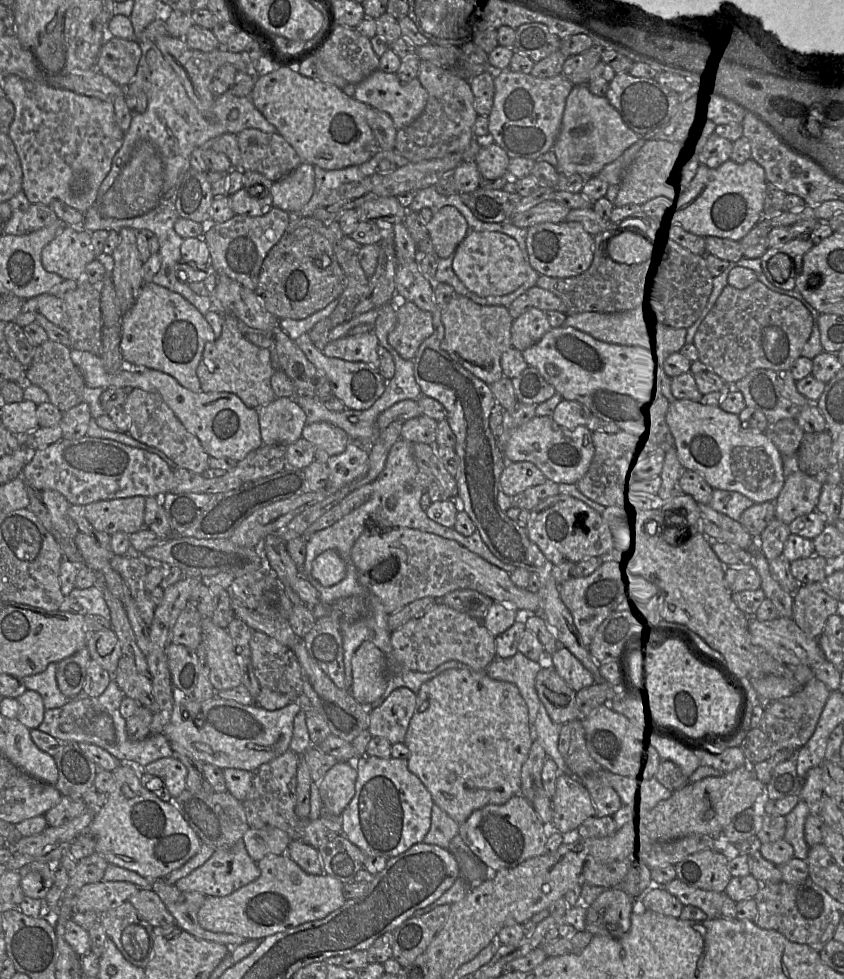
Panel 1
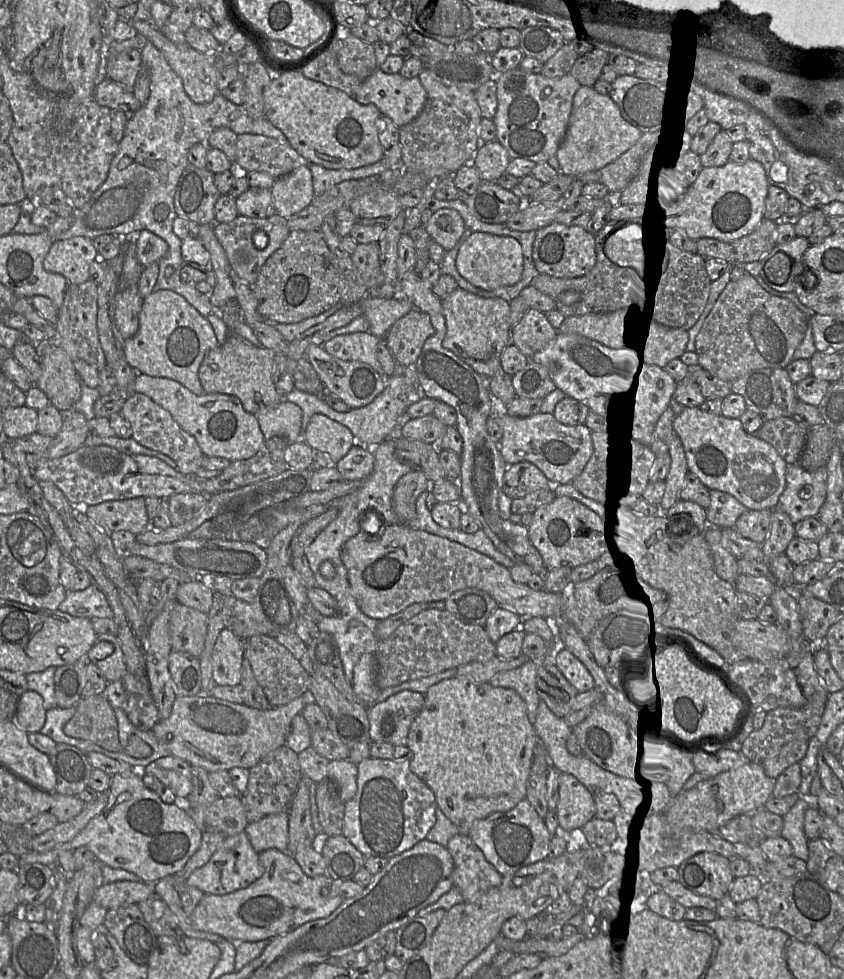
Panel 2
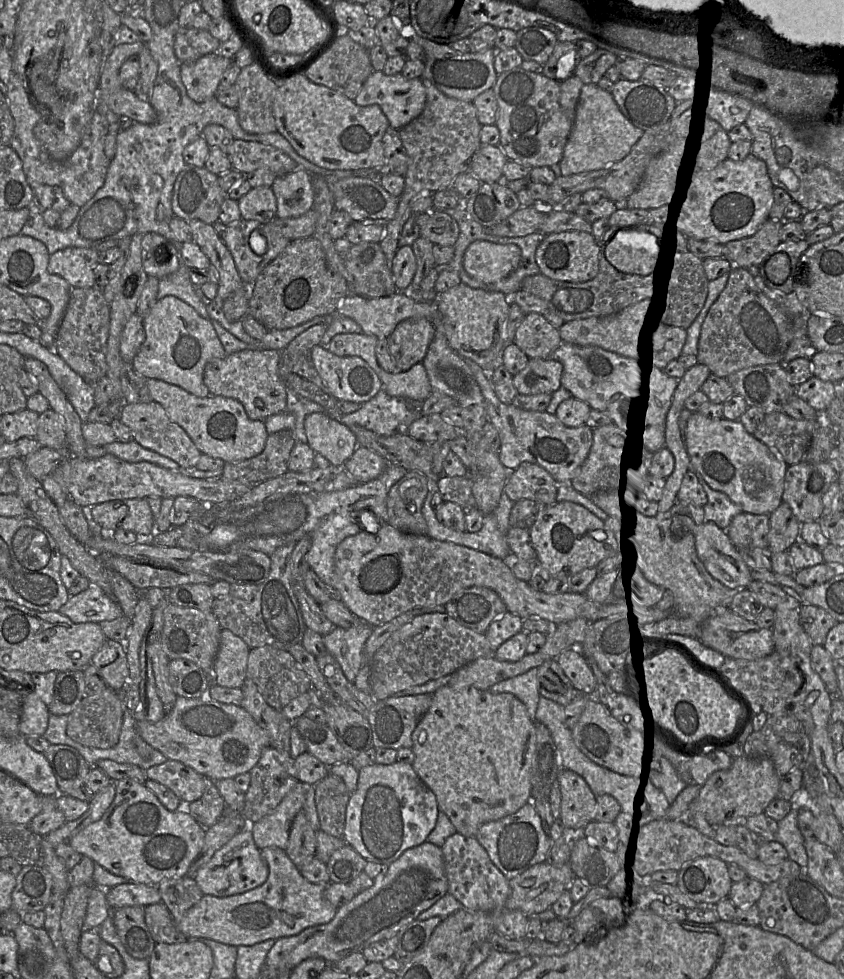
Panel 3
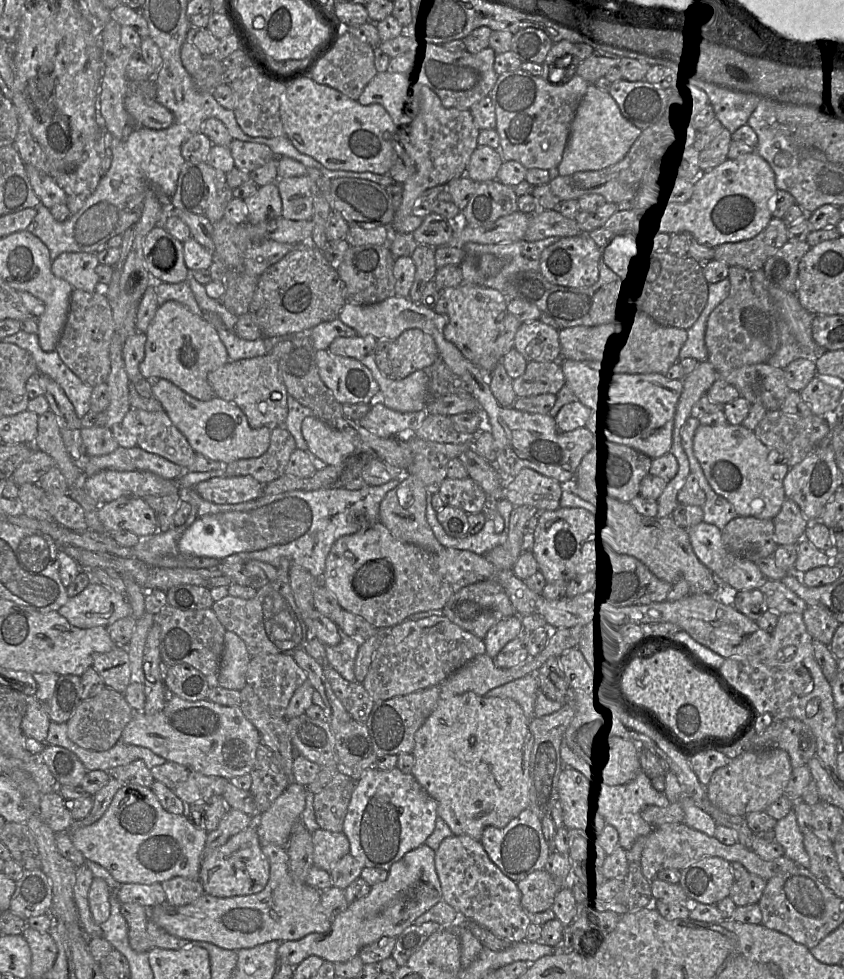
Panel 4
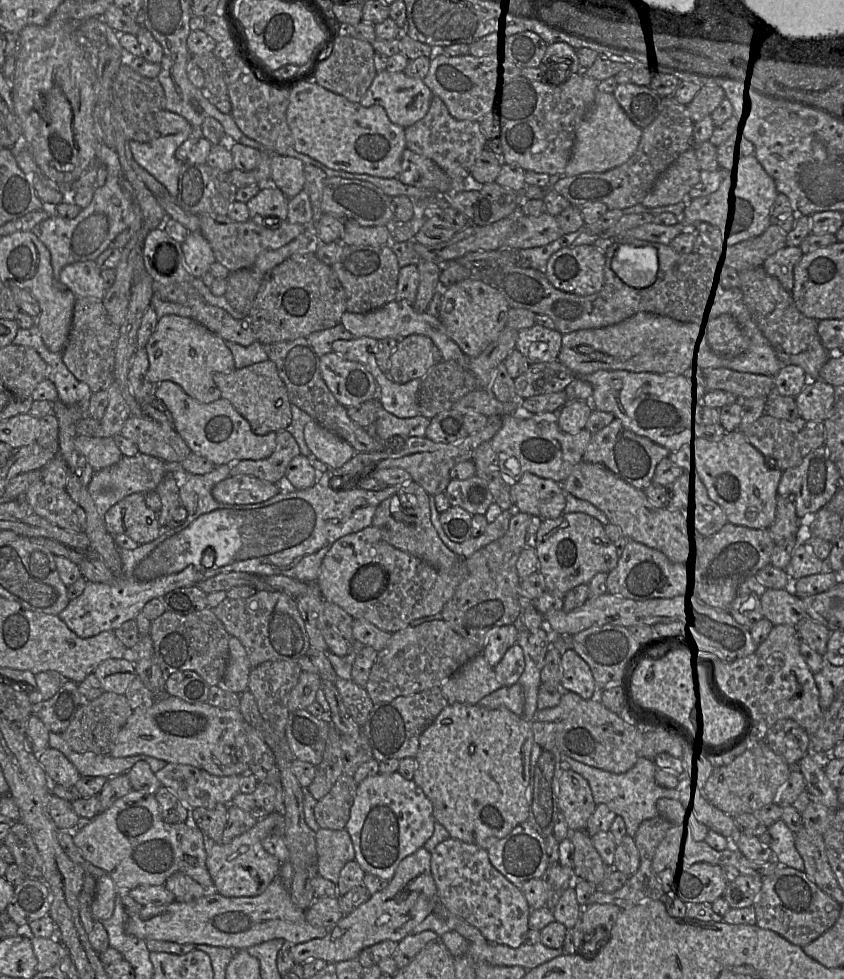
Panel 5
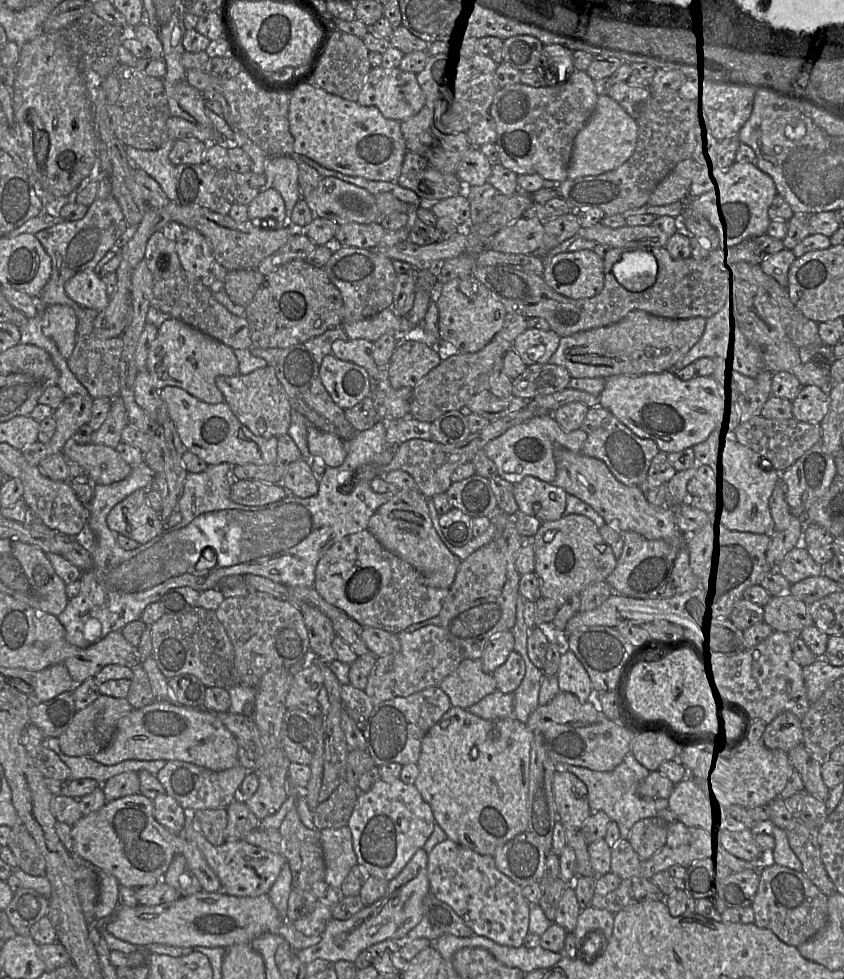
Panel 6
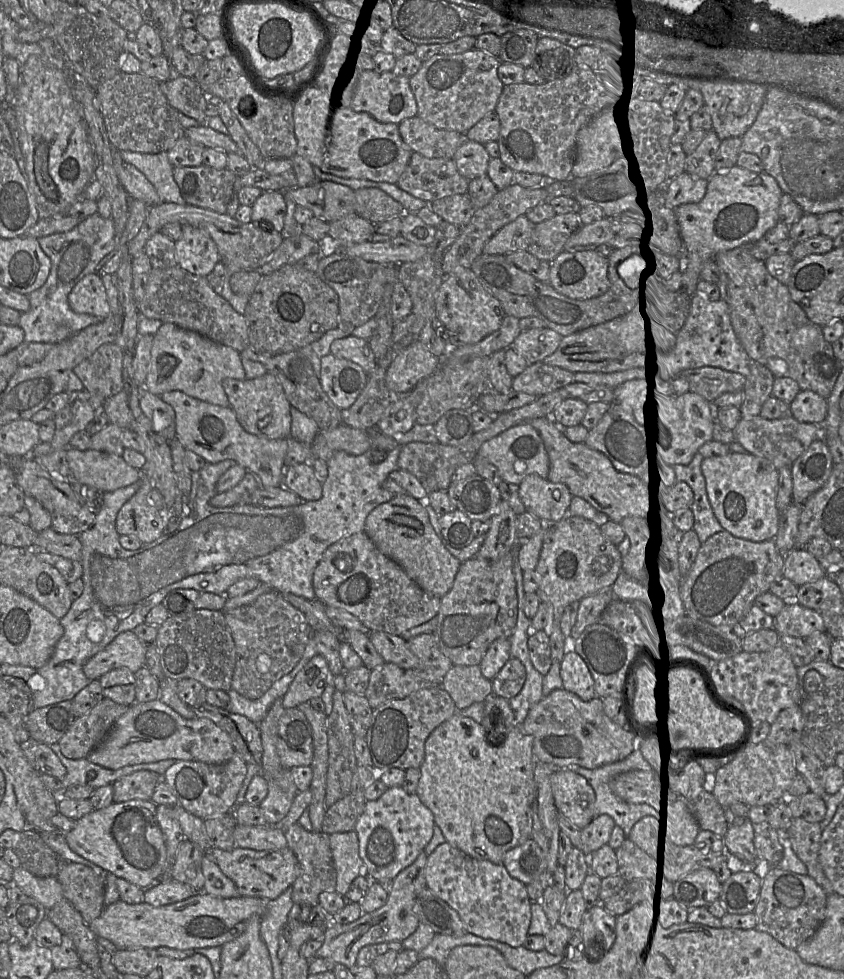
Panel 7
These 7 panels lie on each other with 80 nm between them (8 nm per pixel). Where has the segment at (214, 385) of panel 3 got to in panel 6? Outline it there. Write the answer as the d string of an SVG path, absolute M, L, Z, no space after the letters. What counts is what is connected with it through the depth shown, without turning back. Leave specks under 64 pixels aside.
M267 365L246 375L239 373L236 376L218 376L216 385L239 421L254 435L271 438L287 434L290 426L291 406L271 366Z

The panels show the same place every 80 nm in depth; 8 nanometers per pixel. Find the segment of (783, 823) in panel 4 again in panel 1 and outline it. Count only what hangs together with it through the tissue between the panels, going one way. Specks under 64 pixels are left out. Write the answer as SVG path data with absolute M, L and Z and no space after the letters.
M800 798L794 809L785 816L786 832L784 838L793 846L794 857L805 861L810 847L805 840L804 826L807 816L812 811L814 811L814 808Z

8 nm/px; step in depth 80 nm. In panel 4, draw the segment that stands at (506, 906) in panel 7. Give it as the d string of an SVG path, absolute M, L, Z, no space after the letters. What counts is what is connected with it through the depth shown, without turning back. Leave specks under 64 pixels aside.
M470 836L445 838L435 851L434 860L442 900L452 906L462 920L473 921L510 943L525 940L531 918L521 904L517 883L490 860L480 841Z

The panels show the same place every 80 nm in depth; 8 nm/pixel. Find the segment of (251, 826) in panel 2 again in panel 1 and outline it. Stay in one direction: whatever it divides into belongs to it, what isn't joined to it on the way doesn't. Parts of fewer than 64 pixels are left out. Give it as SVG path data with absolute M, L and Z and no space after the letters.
M250 827L243 836L243 842L250 857L255 862L259 862L269 854L286 854L291 839L285 831L279 828Z

